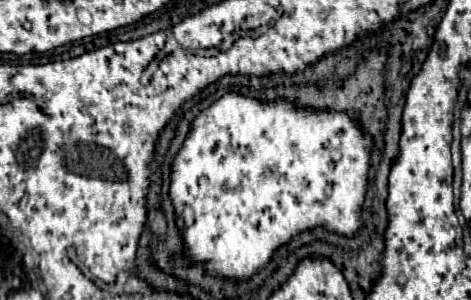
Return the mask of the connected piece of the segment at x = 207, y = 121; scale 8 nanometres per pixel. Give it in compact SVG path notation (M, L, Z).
M227 93L219 101L215 101L209 109L201 111L197 119L193 121L193 129L189 137L183 143L183 149L179 151L173 171L171 171L171 201L175 205L175 211L183 211L185 207L191 207L195 213L193 225L189 225L183 231L185 245L189 249L189 259L197 263L207 263L207 271L219 277L231 277L231 279L249 279L259 267L267 265L273 251L287 243L295 233L303 229L311 229L315 225L323 225L331 231L355 235L361 225L361 205L365 199L365 187L367 187L367 169L369 169L369 151L371 151L371 139L363 135L355 121L349 119L345 113L315 113L311 109L297 109L291 107L285 99L279 99L271 105L263 105L255 99L247 99L243 95Z

